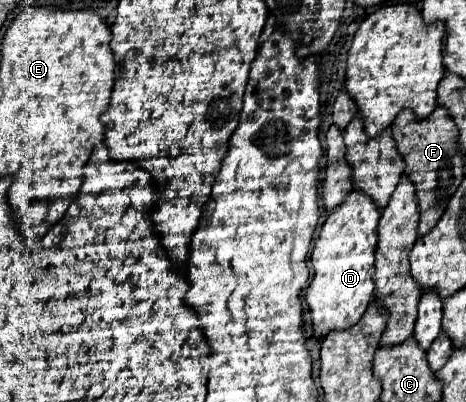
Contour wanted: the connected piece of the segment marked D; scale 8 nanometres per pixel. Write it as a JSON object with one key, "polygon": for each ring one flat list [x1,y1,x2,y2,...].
{"polygon":[[352,190,344,204,330,212,312,250,314,280,306,290,306,302,314,324,314,336,326,336,330,330,346,330,354,326,374,298,374,256,376,256,376,224,380,208,364,192]]}

